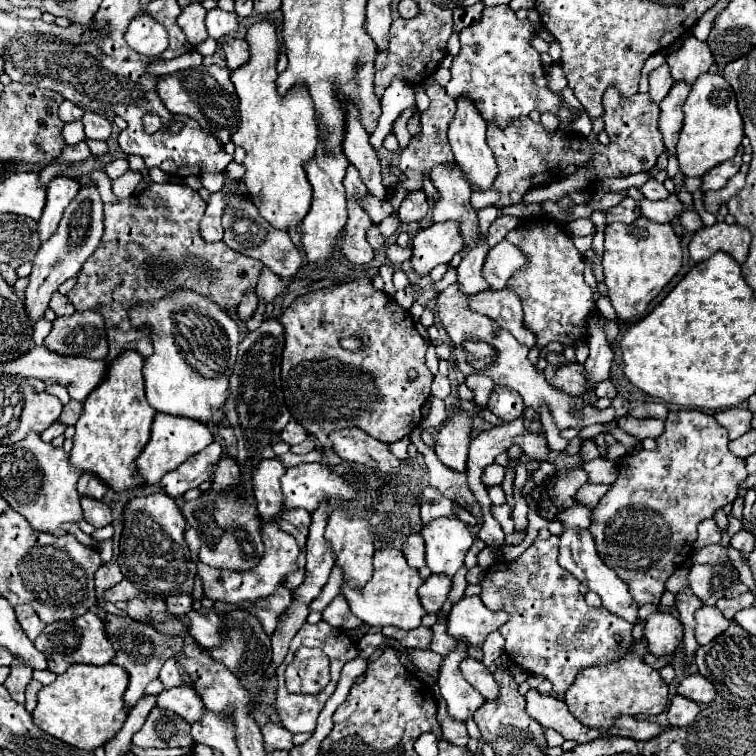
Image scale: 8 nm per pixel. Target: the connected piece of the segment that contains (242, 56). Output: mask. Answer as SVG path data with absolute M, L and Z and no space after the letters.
M224 36L224 40L220 40L220 46L226 54L226 64L228 64L230 70L242 66L248 60L248 44L244 40Z

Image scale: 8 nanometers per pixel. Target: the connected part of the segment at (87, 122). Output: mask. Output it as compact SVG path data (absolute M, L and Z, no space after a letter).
M86 112L82 116L82 122L84 122L84 132L86 132L86 138L92 138L92 140L108 140L110 134L112 134L112 124L96 114L96 112Z

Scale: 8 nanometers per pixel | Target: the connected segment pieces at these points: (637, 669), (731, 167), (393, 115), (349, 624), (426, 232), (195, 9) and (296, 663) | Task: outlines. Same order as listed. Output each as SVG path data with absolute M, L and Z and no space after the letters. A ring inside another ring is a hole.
M642 638L640 642L634 642L632 646L628 646L626 652L618 660L610 662L608 666L590 666L590 668L580 670L574 684L564 694L564 702L568 704L572 716L588 728L610 730L614 720L620 716L636 716L636 714L658 716L658 714L662 714L668 706L668 684L660 678L658 670L654 670L652 666L648 666L644 662L644 654L648 654L648 642Z
M742 148L736 152L736 156L714 166L712 170L708 170L704 176L702 176L702 190L708 192L708 190L720 190L742 166ZM736 158L736 162L734 162Z
M394 78L390 82L390 86L384 90L382 96L382 114L380 114L380 124L376 128L376 132L370 136L370 144L374 146L374 150L378 152L378 148L382 146L386 134L390 134L392 130L392 122L398 118L398 114L406 108L414 106L414 92L412 86L408 86L406 80L402 78Z
M336 596L322 612L322 620L328 622L330 626L334 628L342 628L342 630L352 630L352 628L358 628L362 622L360 618L356 618L352 614L352 610L348 608L348 604L344 602L344 596Z
M454 222L434 224L430 228L420 228L412 238L412 268L416 274L426 276L438 264L448 264L456 252L464 248L460 242L460 230L456 230Z
M192 2L186 8L182 8L182 12L178 16L178 26L184 30L188 42L192 42L192 46L196 46L198 42L208 38L204 18L206 18L206 8L198 2Z
M298 648L292 664L286 668L286 688L296 694L318 694L326 688L330 682L330 668L328 668L328 656L322 650L316 648Z

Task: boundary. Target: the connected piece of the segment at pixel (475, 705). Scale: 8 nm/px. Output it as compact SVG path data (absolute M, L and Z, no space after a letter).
M460 640L460 646L452 654L444 656L440 678L438 678L440 694L448 706L448 716L458 722L466 722L468 718L472 718L474 712L484 704L482 694L474 690L460 674L458 664L460 658L464 658L464 654L466 654L466 642Z

